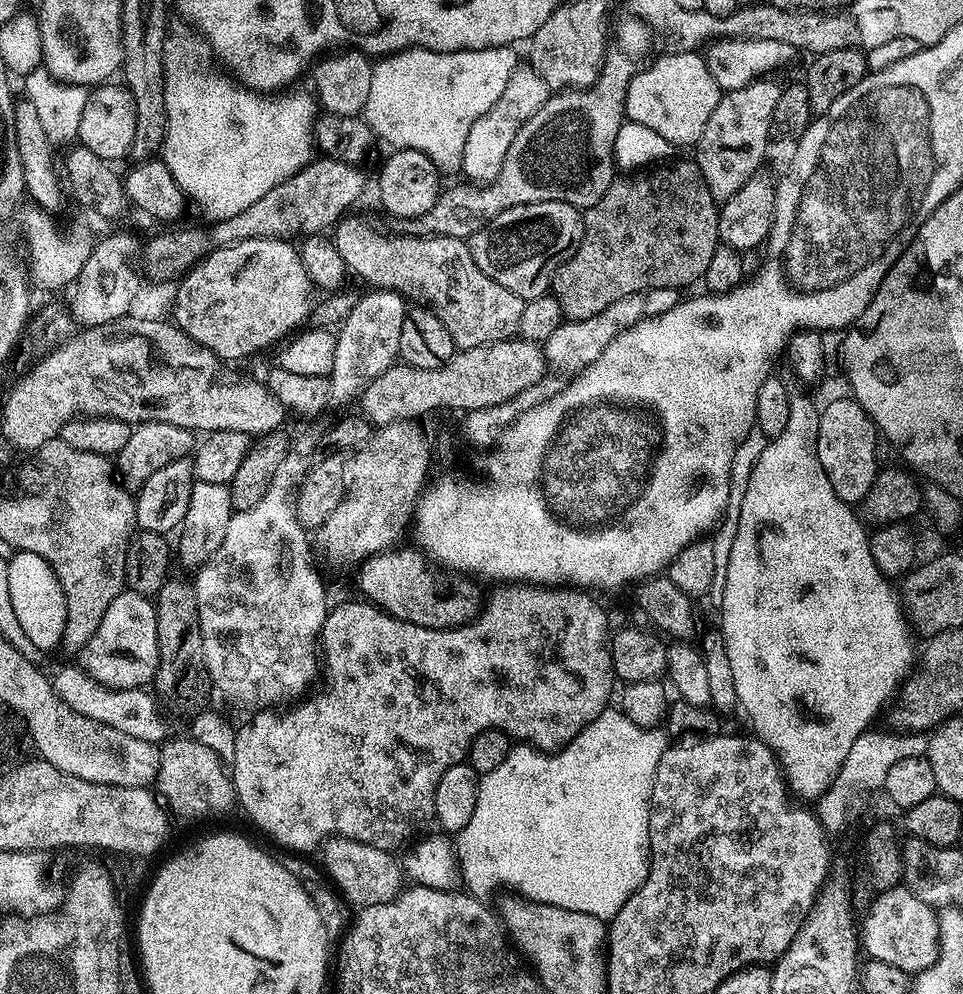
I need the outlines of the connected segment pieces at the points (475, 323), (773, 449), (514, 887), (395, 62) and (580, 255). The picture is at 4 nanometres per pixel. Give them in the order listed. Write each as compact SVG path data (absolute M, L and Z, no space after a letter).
M345 215L336 221L330 236L331 247L338 250L345 269L352 272L376 290L399 292L401 296L417 305L428 308L450 330L457 349L477 348L483 344L496 344L500 340L511 340L520 331L520 319L526 301L518 294L510 294L506 286L498 286L494 278L486 278L474 262L467 243L456 236L410 236L379 232L368 220L360 216Z
M796 391L791 393L789 404L790 416L785 430L778 437L769 439L768 445L762 450L762 458L758 458L758 462L752 466L746 494L742 498L738 514L738 530L730 546L730 558L726 566L726 586L722 590L722 598L718 601L718 608L721 608L718 630L726 642L730 671L734 674L734 690L738 690L740 699L739 707L742 712L744 708L745 714L748 715L755 739L761 740L776 755L780 767L784 769L784 780L789 784L787 787L797 797L805 796L800 798L812 802L830 786L842 762L846 762L850 746L854 746L856 739L875 725L872 723L875 722L876 715L887 706L888 699L895 692L897 695L901 691L902 685L913 671L914 652L912 656L912 640L908 637L910 621L902 607L897 589L895 592L888 585L891 584L889 577L885 576L882 570L878 570L874 562L870 550L870 532L869 529L864 529L865 521L863 519L860 521L856 517L857 509L853 505L842 502L842 498L834 494L834 486L830 486L830 478L826 478L826 470L822 470L822 462L818 462L818 422L820 421L818 404L815 404L806 393Z
M609 706L602 714L598 714L598 718L594 718L594 722L590 722L590 726L582 730L582 734L578 734L578 738L574 738L565 748L551 754L531 746L513 746L506 762L502 762L498 770L490 770L488 776L480 777L478 802L474 802L474 814L462 831L455 833L456 862L463 887L477 898L488 898L495 888L509 888L512 894L519 894L525 901L562 906L562 910L578 910L599 920L611 921L612 917L618 914L618 910L622 910L626 901L640 889L648 876L648 809L656 769L652 766L644 768L644 736L645 729L630 722L630 718L626 718L620 710Z
M511 47L503 48L467 48L465 52L431 52L425 48L405 48L403 52L394 52L379 57L373 63L370 74L370 95L366 98L366 106L362 119L372 129L373 137L393 144L393 149L409 148L418 150L434 162L436 171L441 174L461 171L460 163L464 157L466 138L470 134L470 126L502 98L502 90L506 90L506 82L510 82L510 74L514 74L518 61Z
M692 158L676 160L673 164L666 165L665 168L656 168L653 172L646 173L645 176L632 176L629 180L613 179L611 186L606 190L606 194L602 194L600 201L593 208L583 209L582 215L584 217L582 242L575 254L556 272L556 277L552 280L550 289L551 295L558 298L558 302L568 320L594 318L598 314L602 314L602 310L606 310L606 306L614 306L614 302L618 302L622 298L630 298L630 294L649 292L655 288L684 290L687 284L692 284L695 280L697 283L703 277L706 266L710 266L710 258L714 258L720 244L720 231L718 230L720 210L718 202L710 194L710 186L706 186L706 178L702 178L702 170L696 164L695 159Z

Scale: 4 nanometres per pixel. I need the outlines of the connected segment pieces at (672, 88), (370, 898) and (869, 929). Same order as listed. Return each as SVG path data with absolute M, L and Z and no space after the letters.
M699 51L660 54L647 66L641 67L629 83L624 99L624 115L631 123L646 126L648 133L653 137L661 136L668 144L695 146L699 144L702 130L706 130L706 122L710 122L710 114L714 114L714 106L718 106L721 95L722 89L718 82L714 82L714 76Z
M329 836L322 845L323 852L322 868L327 879L338 889L339 895L347 903L349 900L350 903L356 904L357 909L378 906L382 902L390 902L400 895L402 868L392 852L383 852L381 848L375 848L345 836Z
M897 886L879 893L877 900L868 908L864 916L864 940L862 936L862 948L869 953L871 959L878 962L886 962L890 966L898 966L898 970L909 974L924 972L940 956L940 929L941 921L936 921L937 913L929 908L926 902L919 900L907 887Z

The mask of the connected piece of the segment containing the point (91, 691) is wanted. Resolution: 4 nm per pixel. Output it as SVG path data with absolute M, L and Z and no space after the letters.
M79 666L58 669L56 676L51 677L51 682L53 690L58 694L58 698L62 698L62 702L73 706L82 706L84 716L94 718L94 722L114 726L114 730L122 730L122 734L130 734L134 738L142 738L155 745L169 739L168 724L164 721L163 714L160 713L159 702L161 703L161 701L151 691L145 690L143 687L134 689L107 688L106 685L94 679L91 674Z

